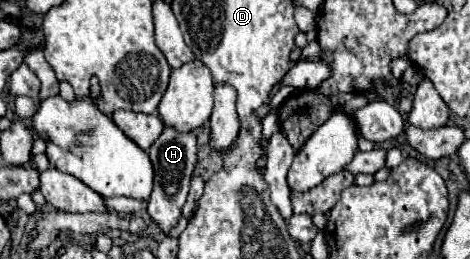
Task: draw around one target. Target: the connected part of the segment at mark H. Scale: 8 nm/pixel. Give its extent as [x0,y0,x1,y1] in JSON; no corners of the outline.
[147,127,197,233]

